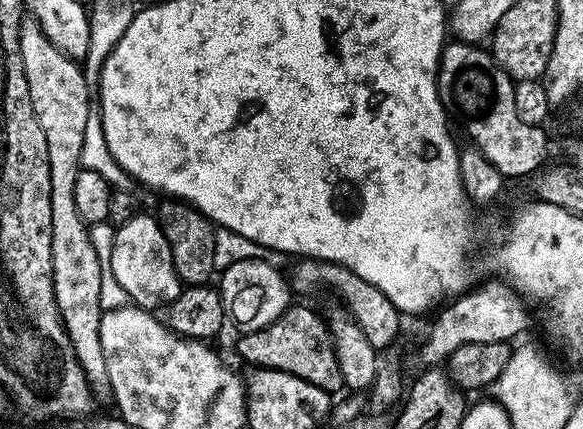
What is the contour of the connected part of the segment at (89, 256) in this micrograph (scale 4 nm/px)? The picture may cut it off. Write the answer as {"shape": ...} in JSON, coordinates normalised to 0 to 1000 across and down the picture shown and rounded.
{"shape":[[[41,40],[39,51],[33,58],[33,128],[36,131],[36,149],[43,159],[43,196],[50,196],[50,233],[57,242],[57,261],[63,270],[63,289],[70,289],[70,308],[77,308],[77,345],[84,354],[84,466],[87,476],[87,510],[91,513],[91,550],[87,552],[87,641],[91,643],[91,681],[98,699],[98,718],[101,734],[108,748],[111,774],[118,783],[118,802],[125,802],[125,821],[132,830],[132,839],[139,848],[139,858],[146,867],[146,876],[153,886],[158,911],[165,921],[189,921],[192,916],[190,888],[187,886],[187,858],[180,848],[180,821],[173,811],[173,746],[178,737],[177,711],[173,709],[173,606],[166,606],[166,587],[160,580],[160,559],[156,557],[156,538],[151,520],[139,513],[139,494],[132,494],[132,473],[125,466],[125,429],[132,429],[132,410],[141,389],[139,373],[139,336],[146,336],[146,289],[160,270],[160,210],[153,198],[153,184],[146,170],[144,156],[137,152],[127,135],[120,135],[111,121],[105,121],[84,93],[84,84],[77,84],[77,75],[70,75],[70,65],[63,56],[63,47],[57,40]]]}

